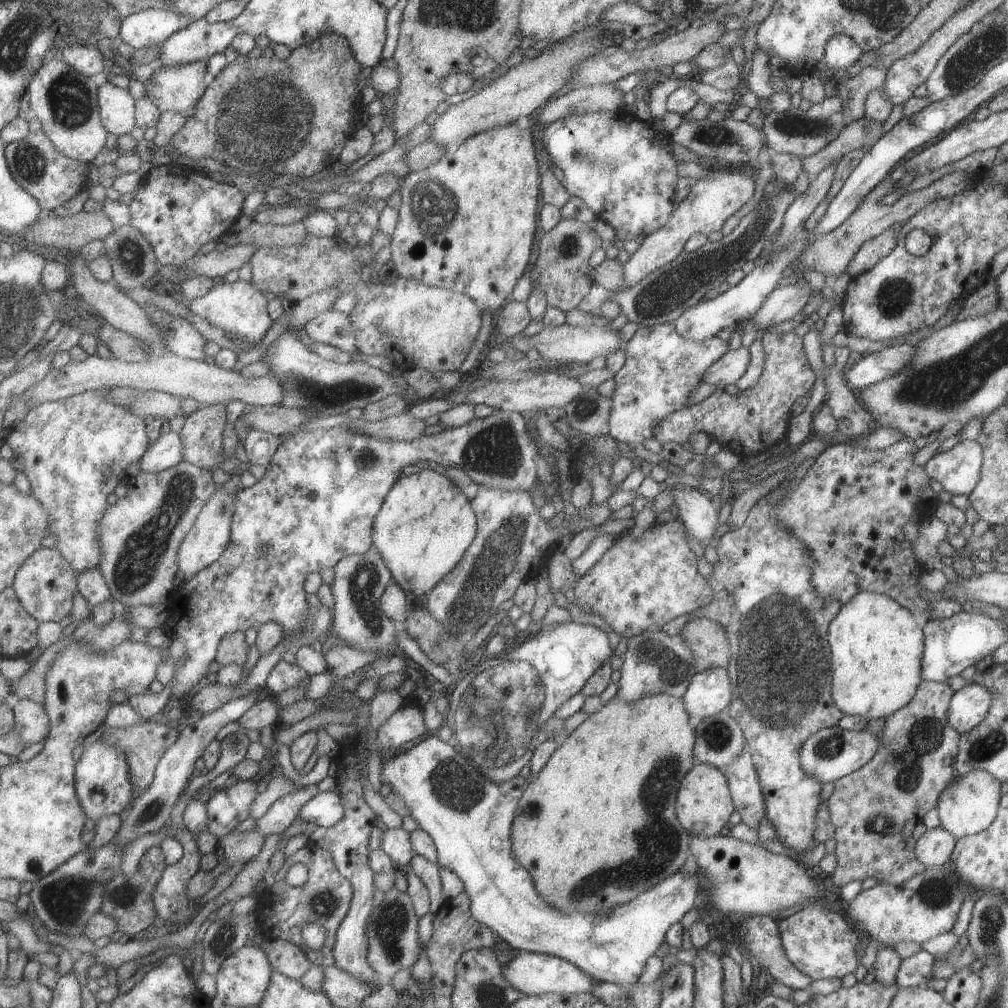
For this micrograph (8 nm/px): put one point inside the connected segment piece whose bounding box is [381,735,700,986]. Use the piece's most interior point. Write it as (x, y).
(470, 817)

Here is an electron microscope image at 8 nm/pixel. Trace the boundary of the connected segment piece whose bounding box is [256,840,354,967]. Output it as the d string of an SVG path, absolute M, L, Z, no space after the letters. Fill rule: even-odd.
M309 840L305 847L285 858L283 866L275 873L273 886L256 896L256 913L259 926L266 932L268 938L285 939L300 946L314 965L333 966L336 964L334 948L337 942L337 933L341 923L344 922L351 910L353 899L353 883L337 868L333 853L322 849L315 841ZM297 863L301 863L308 869L309 879L298 887L289 886L285 876L291 870L291 866ZM309 923L320 924L328 930L328 937L319 952L312 949L303 938L303 929Z

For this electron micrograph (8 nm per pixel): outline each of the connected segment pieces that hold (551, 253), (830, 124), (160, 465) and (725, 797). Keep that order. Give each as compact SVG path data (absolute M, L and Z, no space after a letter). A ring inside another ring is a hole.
M562 218L561 222L546 231L540 241L540 254L533 271L534 288L537 281L541 281L548 294L548 306L562 308L566 313L577 308L581 300L589 292L592 280L587 274L589 270L589 256L595 248L601 246L601 239L597 233L581 221Z
M833 94L825 96L817 104L810 105L808 110L788 105L788 110L784 112L771 111L764 116L762 131L768 140L771 152L789 153L804 160L831 142L844 126L841 100L837 94Z
M163 433L140 460L142 470L158 473L178 465L184 460L183 447L180 433Z
M707 763L692 766L681 779L676 794L676 817L689 836L710 837L719 834L734 806L725 775Z

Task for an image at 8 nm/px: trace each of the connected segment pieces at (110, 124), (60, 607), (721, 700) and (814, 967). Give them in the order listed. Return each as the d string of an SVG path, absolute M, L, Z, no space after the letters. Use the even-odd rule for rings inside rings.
M109 81L99 89L100 111L105 128L120 137L128 135L136 126L136 99L128 89L115 86Z
M41 547L20 568L13 588L27 612L37 620L59 622L74 610L76 594L79 593L78 572L59 549Z
M713 667L691 677L682 699L688 716L702 719L726 710L731 697L726 667Z
M813 901L803 908L788 911L777 922L782 949L789 962L810 981L819 978L841 978L855 972L855 944L859 936L839 911L828 909L823 901Z

